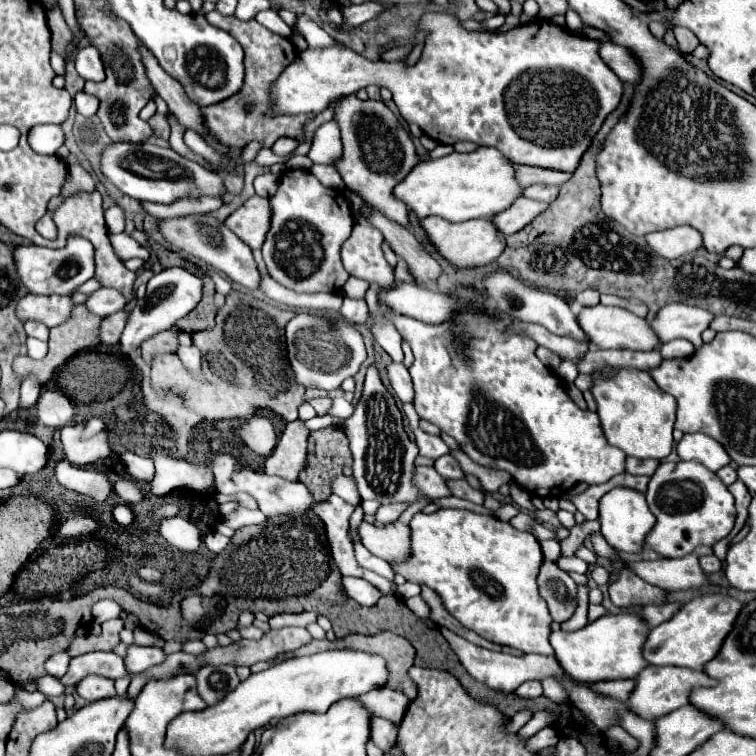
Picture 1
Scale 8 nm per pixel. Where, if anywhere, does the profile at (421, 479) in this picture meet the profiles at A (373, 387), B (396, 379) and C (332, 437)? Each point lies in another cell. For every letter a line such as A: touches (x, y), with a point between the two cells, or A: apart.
A: touches (414, 481)
B: apart
C: apart

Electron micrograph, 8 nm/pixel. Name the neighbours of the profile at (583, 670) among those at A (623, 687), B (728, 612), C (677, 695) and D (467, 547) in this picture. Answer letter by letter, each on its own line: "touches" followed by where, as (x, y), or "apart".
A: touches (610, 679)
B: touches (643, 646)
C: touches (640, 671)
D: touches (551, 644)

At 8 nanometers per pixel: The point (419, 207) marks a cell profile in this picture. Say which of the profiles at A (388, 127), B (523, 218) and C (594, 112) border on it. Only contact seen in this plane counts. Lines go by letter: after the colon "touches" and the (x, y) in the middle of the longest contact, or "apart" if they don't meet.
A: touches (399, 183)
B: touches (507, 208)
C: touches (499, 151)

